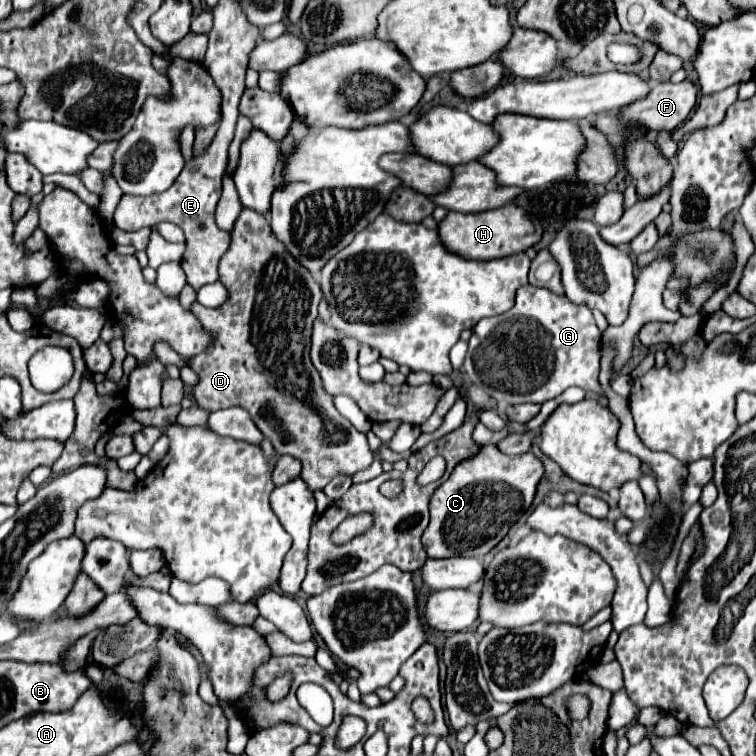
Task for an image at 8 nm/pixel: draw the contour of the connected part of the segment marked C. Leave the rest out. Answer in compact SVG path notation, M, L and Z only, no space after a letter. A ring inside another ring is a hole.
M492 444L480 446L478 454L460 462L430 498L430 524L422 536L428 556L484 558L530 508L542 474L544 466L532 452L506 456Z

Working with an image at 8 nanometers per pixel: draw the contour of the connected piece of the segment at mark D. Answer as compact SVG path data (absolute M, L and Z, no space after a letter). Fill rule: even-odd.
M244 208L230 234L232 244L220 260L220 282L230 292L228 302L218 308L206 308L198 302L192 306L194 316L204 324L204 328L216 334L216 342L208 352L184 358L186 366L198 374L198 384L192 390L194 400L208 412L230 406L244 408L278 454L290 454L302 462L300 478L308 484L308 488L312 492L324 490L324 486L338 474L354 476L356 472L366 470L374 462L374 454L368 446L366 434L358 432L344 416L340 416L332 396L326 394L322 386L318 370L314 370L314 364L310 362L312 322L318 316L322 290L312 274L288 254L282 242L274 238L262 214Z

